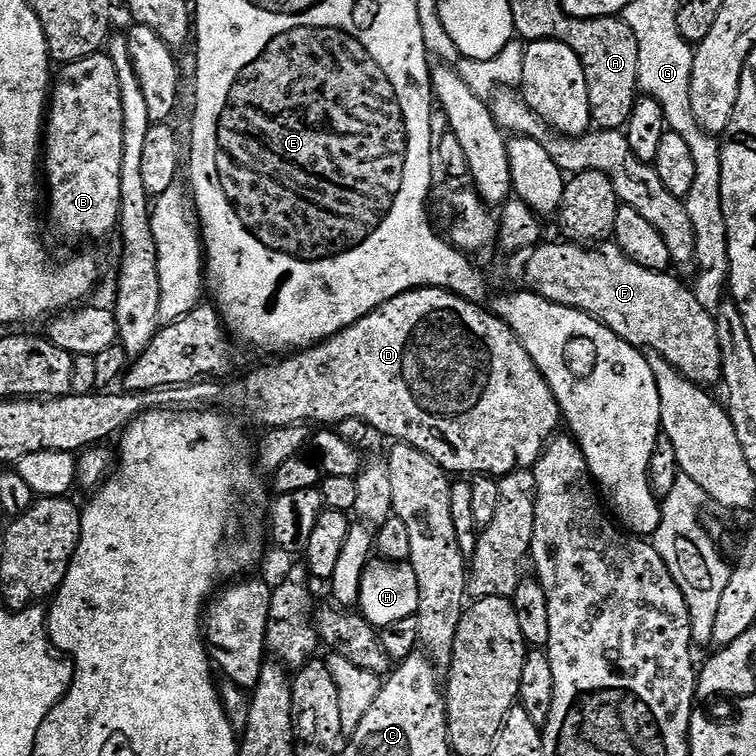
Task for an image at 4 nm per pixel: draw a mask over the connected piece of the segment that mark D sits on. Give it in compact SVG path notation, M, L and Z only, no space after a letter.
M415 288L413 292L398 294L398 298L390 298L390 302L378 306L369 316L362 317L337 336L331 336L330 339L323 340L321 344L316 344L312 348L305 348L299 354L289 355L284 358L289 360L284 360L281 364L272 364L269 368L260 368L257 372L250 373L244 380L244 408L258 423L264 424L263 426L269 429L290 427L305 422L320 424L316 426L337 426L344 419L362 419L373 433L381 432L384 436L393 436L391 438L393 441L422 450L422 454L434 458L434 462L438 462L438 466L442 466L449 474L460 472L456 474L483 474L503 478L517 469L531 469L540 461L540 455L557 435L556 427L559 424L561 427L562 413L546 378L540 373L534 358L530 358L526 346L522 346L514 330L495 312L487 307L484 307L485 309L480 307L484 306L463 300L456 293L447 292L445 288Z

